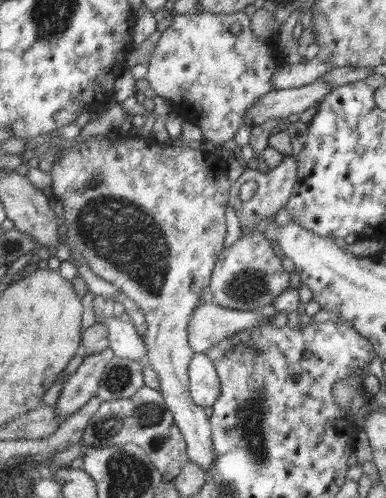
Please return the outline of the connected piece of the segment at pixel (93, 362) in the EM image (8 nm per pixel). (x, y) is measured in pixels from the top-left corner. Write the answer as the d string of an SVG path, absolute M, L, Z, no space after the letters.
M108 348L99 354L84 358L76 372L63 382L58 402L55 405L58 417L64 417L64 419L71 417L97 395L105 365L114 357L114 351Z

